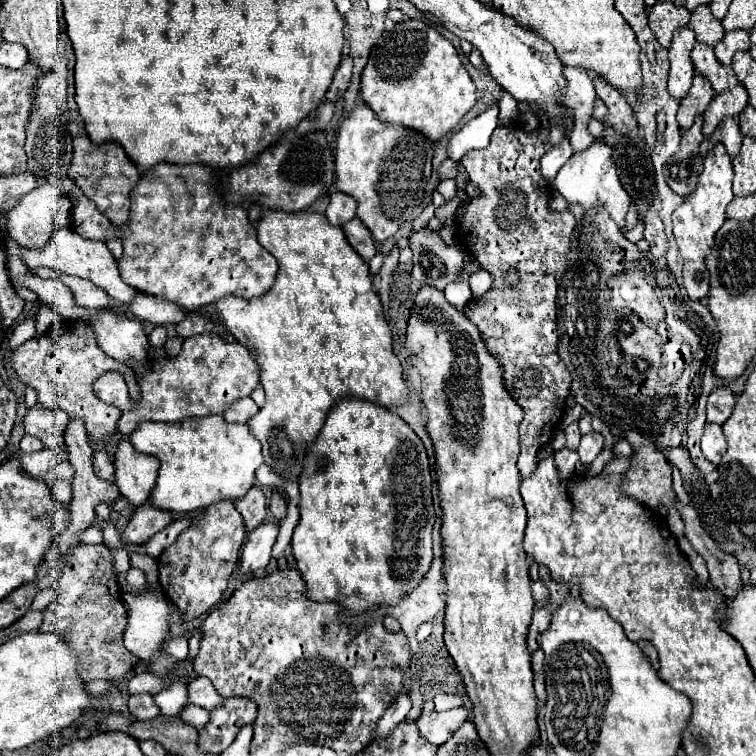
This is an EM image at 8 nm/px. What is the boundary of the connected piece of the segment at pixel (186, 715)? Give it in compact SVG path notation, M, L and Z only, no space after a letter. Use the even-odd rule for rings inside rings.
M188 705L184 711L182 711L182 721L200 729L204 727L204 723L208 723L208 711L198 707L198 705Z

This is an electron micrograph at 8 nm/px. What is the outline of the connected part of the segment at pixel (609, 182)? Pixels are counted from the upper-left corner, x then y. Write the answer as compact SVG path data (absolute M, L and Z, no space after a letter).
M600 139L592 141L590 147L586 147L584 151L578 151L574 153L566 165L558 171L556 179L554 179L554 185L556 185L556 191L570 203L580 203L584 211L592 209L594 205L604 205L608 207L610 215L614 217L614 221L618 223L618 227L624 231L624 217L626 217L626 211L630 207L630 195L624 191L624 187L620 185L620 179L618 179L618 171L616 171L616 165L614 165L614 159L612 159L612 147L604 145Z

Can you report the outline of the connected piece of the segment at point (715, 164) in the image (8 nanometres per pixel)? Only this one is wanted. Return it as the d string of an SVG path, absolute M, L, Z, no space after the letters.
M718 143L710 151L710 155L704 159L704 171L698 177L696 191L692 195L688 195L684 199L684 203L672 215L674 237L676 237L676 243L678 243L678 251L686 259L686 265L684 265L684 287L686 287L688 297L692 301L704 301L706 295L708 295L708 271L706 271L704 259L706 259L708 251L712 249L716 231L726 221L724 211L726 211L726 205L734 197L732 190L733 177L732 159L724 151L724 145Z

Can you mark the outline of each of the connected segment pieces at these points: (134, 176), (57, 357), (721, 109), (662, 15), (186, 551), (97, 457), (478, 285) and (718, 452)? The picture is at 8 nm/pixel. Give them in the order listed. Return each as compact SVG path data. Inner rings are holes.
M86 135L74 139L74 157L68 169L68 177L80 187L80 191L92 199L98 209L116 225L124 227L130 219L130 191L140 181L140 173L136 165L128 159L124 149L118 143L96 145Z
M62 319L44 335L22 343L12 353L12 367L14 367L16 375L20 377L20 381L24 385L30 385L38 393L38 405L42 405L46 409L60 409L60 411L68 413L70 419L74 417L74 419L84 421L88 439L92 443L100 443L106 437L112 437L118 429L118 419L122 415L118 407L100 401L92 389L94 381L102 373L106 373L106 371L122 373L126 379L130 397L134 401L138 401L138 397L140 397L140 387L138 387L134 371L130 367L126 367L124 363L108 357L100 349L92 327L88 327L88 323L84 323L84 321Z
M740 83L734 89L730 89L730 91L718 93L712 99L712 103L708 105L708 109L704 111L702 133L706 137L710 137L722 119L740 115L740 111L744 111L746 105L748 105L748 95L746 95L746 89Z
M672 1L656 3L648 15L650 29L664 49L670 47L672 33L680 27L686 27L688 19L690 19L690 11L684 11L684 7L676 7Z
M230 499L212 503L212 507L196 513L178 539L158 557L160 587L166 597L184 613L184 621L198 619L210 611L226 591L228 579L238 565L244 545L244 521Z
M96 451L94 453L94 471L102 481L114 483L114 465L112 465L110 457L106 455L106 451Z
M480 267L476 273L470 275L470 289L472 289L474 297L480 297L486 291L490 291L492 289L492 283L494 283L494 279L492 279L492 275L490 275L488 269L482 269Z
M708 423L706 429L704 429L704 435L702 435L702 453L704 457L718 465L722 455L726 453L726 439L722 435L722 427L716 425L716 423Z

